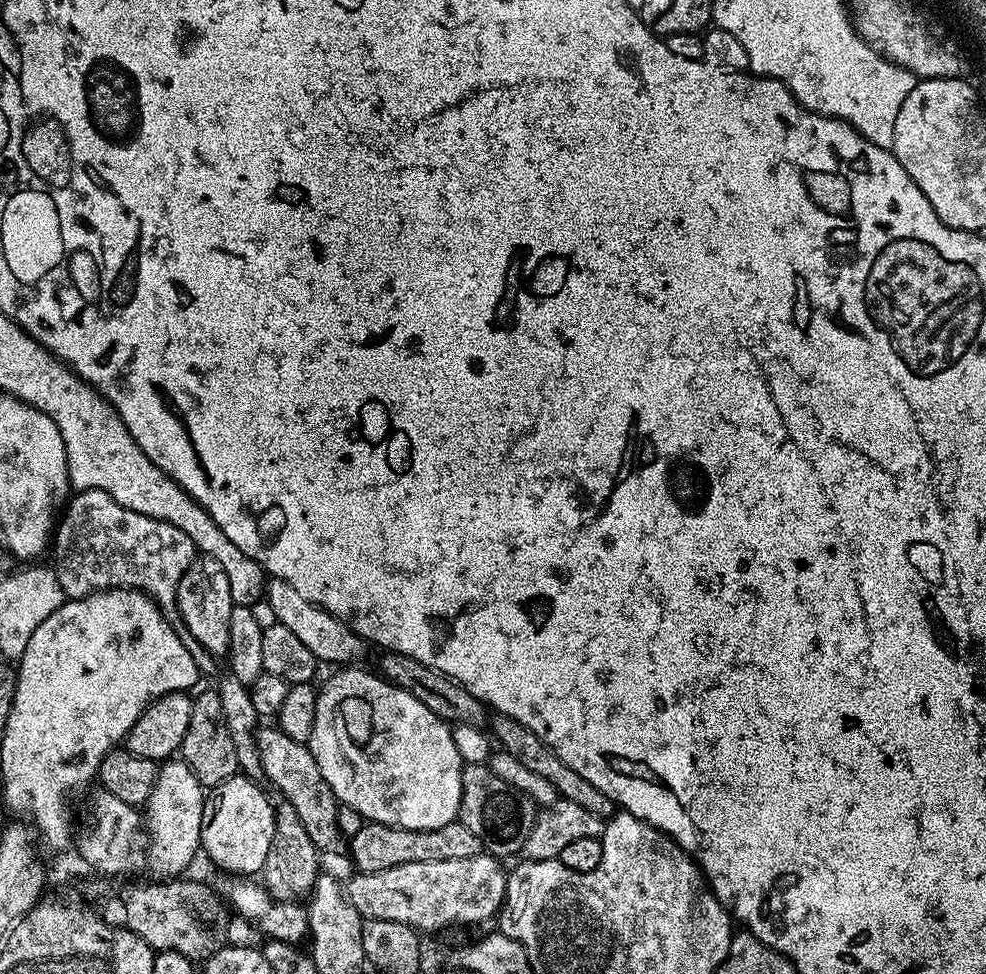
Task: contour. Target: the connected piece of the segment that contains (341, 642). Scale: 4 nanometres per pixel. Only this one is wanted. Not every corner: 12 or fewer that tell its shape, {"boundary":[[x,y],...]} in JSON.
{"boundary":[[269,579],[266,599],[317,662],[352,666],[366,642],[337,616]]}

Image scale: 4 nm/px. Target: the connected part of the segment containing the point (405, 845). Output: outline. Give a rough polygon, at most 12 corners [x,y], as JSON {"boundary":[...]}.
{"boundary":[[366,822],[350,838],[362,872],[472,858],[485,846],[462,823],[406,830]]}

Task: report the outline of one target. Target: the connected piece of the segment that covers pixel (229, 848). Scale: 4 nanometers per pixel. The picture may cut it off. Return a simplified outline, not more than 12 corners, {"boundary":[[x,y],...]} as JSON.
{"boundary":[[237,774],[207,793],[200,847],[224,874],[263,873],[273,801]]}

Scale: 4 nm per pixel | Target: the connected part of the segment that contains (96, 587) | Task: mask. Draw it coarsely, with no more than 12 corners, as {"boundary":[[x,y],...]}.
{"boundary":[[104,490],[54,529],[64,593],[137,588],[177,619],[195,553],[178,526]]}

